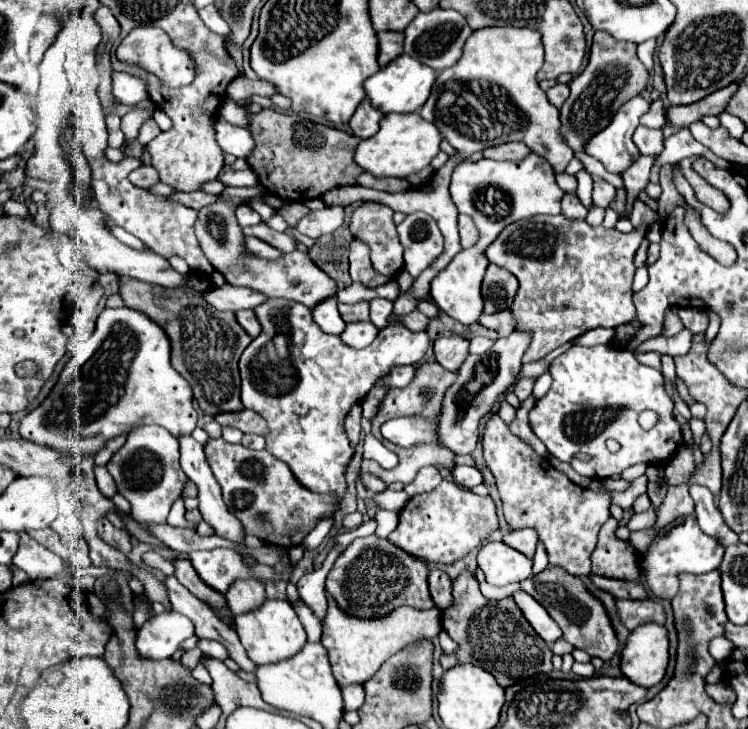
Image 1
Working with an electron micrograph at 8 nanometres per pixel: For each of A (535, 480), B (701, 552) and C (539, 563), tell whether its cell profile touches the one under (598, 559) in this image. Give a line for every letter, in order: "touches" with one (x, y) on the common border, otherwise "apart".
A: touches (596, 544)
B: touches (639, 567)
C: apart

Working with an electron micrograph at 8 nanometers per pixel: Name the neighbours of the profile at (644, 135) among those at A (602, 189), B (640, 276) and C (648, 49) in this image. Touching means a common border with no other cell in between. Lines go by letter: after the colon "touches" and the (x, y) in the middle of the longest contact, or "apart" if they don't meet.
A: apart
B: apart
C: apart

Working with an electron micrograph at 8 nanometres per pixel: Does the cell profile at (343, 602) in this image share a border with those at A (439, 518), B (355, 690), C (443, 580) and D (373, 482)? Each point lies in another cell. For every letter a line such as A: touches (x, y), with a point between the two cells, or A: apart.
A: touches (405, 551)
B: apart
C: touches (429, 591)
D: apart

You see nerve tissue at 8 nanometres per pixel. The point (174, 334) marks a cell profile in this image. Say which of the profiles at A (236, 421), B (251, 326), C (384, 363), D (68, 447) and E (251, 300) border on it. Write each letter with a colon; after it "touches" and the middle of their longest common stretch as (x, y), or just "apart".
A: touches (228, 411)
B: touches (242, 326)
C: touches (240, 374)
D: touches (170, 347)
E: touches (214, 306)

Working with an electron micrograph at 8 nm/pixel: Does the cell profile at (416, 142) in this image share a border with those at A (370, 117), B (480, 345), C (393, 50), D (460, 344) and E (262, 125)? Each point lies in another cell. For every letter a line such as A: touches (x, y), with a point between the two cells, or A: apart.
A: touches (376, 132)
B: apart
C: apart
D: apart
E: touches (355, 159)

